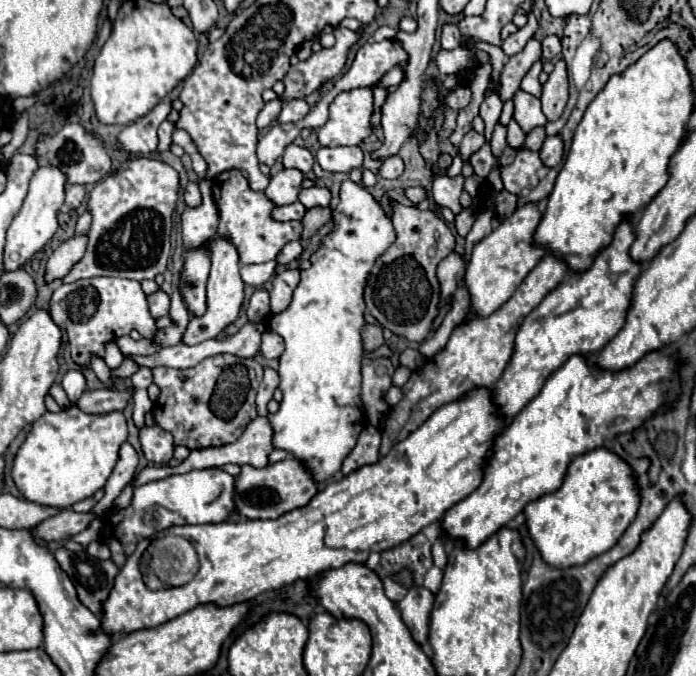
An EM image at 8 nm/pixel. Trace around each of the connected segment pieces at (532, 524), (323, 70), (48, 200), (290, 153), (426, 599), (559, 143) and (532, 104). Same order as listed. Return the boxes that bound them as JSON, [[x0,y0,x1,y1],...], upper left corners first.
[[523,448,639,568],[283,28,361,102],[5,166,67,270],[283,144,313,174],[399,586,435,644],[539,136,563,168],[513,90,547,134]]

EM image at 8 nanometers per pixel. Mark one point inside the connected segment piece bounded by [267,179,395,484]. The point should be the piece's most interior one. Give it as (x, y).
(321, 414)

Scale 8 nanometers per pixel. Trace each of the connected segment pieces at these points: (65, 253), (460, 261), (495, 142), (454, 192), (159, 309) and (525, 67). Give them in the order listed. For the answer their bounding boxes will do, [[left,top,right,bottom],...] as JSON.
[[45,234,87,284],[437,252,467,304],[489,122,507,160],[431,176,463,214],[147,290,169,320],[499,38,541,100]]

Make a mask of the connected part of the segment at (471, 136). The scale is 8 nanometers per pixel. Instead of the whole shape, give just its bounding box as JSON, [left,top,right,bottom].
[459,130,485,160]

